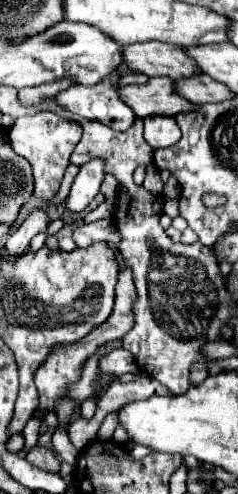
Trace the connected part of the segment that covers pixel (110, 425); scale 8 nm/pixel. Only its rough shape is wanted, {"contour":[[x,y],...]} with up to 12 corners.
{"contour":[[118,412],[106,416],[97,437],[110,439],[118,426]]}

